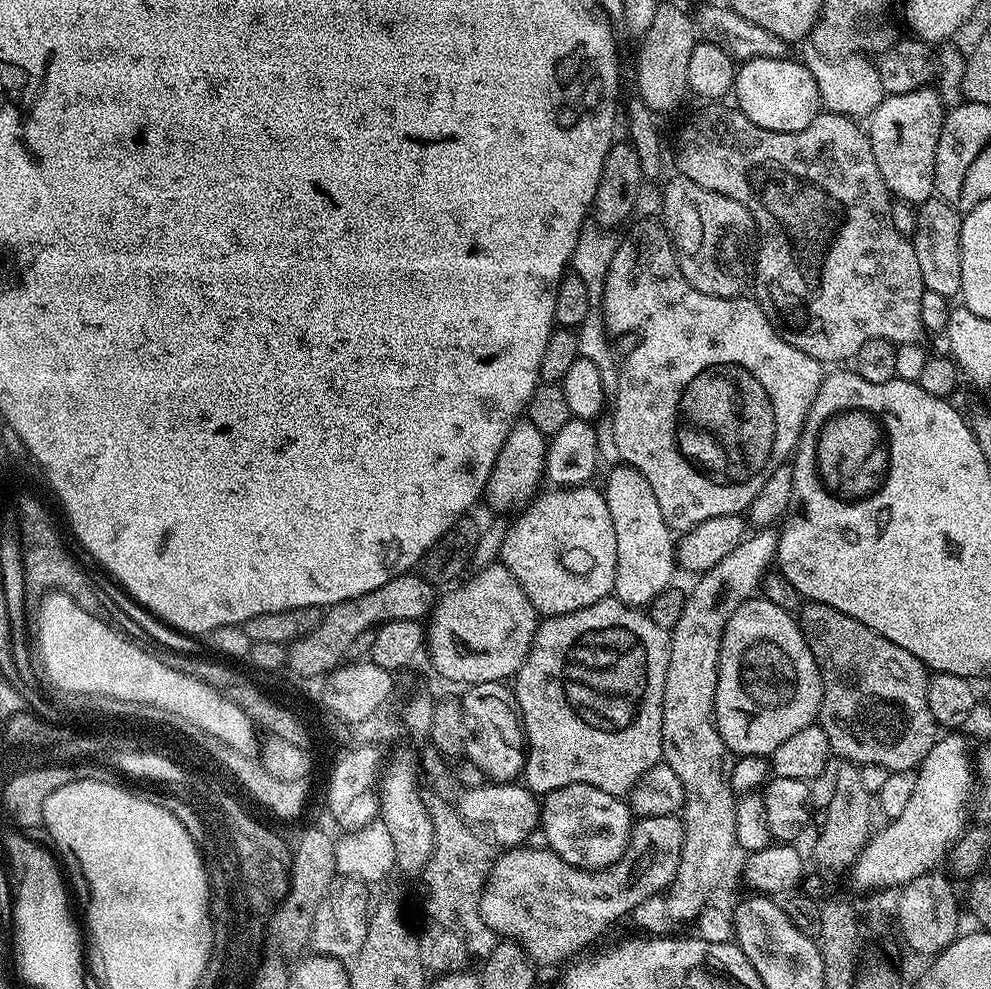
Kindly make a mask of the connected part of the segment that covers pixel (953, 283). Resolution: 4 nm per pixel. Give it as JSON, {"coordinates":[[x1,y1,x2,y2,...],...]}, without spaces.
{"coordinates":[[933,198,919,205,916,213,916,233,910,237,914,254,918,258,918,270,922,270,922,282,927,291,949,298,960,295,962,286,962,216,946,201]]}

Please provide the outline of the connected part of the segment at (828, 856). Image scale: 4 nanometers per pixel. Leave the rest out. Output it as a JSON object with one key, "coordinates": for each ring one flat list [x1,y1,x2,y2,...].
{"coordinates":[[843,758,829,759,828,765,818,774,816,779,811,781,812,799,810,801,811,811,814,813,814,820,820,823,820,833,816,836,816,848,820,853,816,856,816,864,820,868,825,868,828,872,844,872,855,865,856,859,862,854,862,850,868,845,870,837,873,835,872,828,872,808,874,812,874,796,862,786,862,774,859,767,852,761]]}

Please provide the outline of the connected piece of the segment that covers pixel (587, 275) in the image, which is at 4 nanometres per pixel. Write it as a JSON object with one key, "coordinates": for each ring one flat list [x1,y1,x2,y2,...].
{"coordinates":[[595,222,585,223,570,265,571,271,576,272,578,278,582,278,582,282,586,282,586,290,590,293,590,306,593,308,593,312,586,318,586,322,580,324,576,332,580,359,589,360,594,362,594,366,604,368,604,376,608,376,608,380,612,380,612,363,618,360,618,356,617,353,612,352,612,344,608,341,610,336,606,331,603,315,596,309,599,309,604,303,604,283,610,270,610,262,614,262,616,253,618,236,612,232,615,231]]}

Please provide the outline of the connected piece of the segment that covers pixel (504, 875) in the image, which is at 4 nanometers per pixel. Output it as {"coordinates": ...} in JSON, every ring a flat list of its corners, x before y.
{"coordinates":[[679,815,646,816,635,821,628,849,616,864,601,871,588,871,564,862,547,846,509,847,495,857,492,873,488,876,484,894,480,899,480,913,484,924,496,931,497,937,517,940,537,965,563,965,575,957,579,948,592,944,615,920,627,917,642,902,651,896,659,896,671,889,678,874,684,842,684,821]]}

